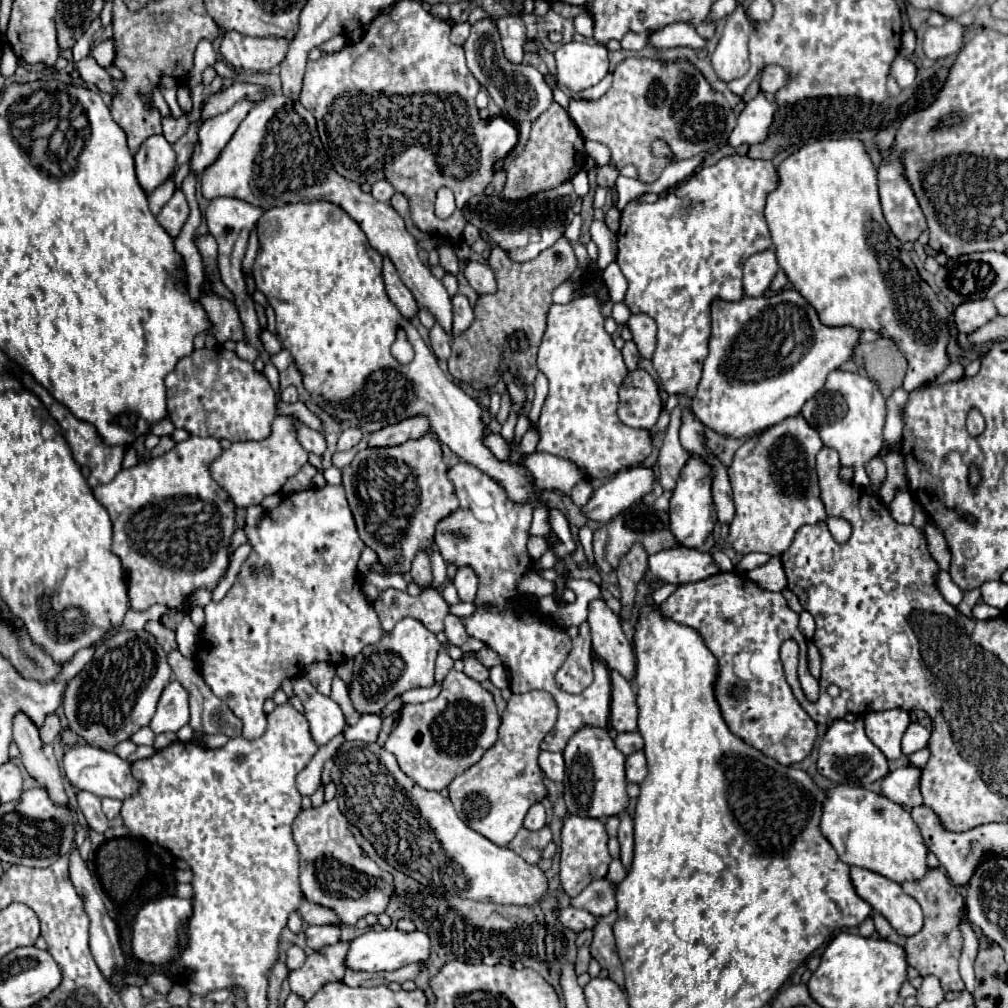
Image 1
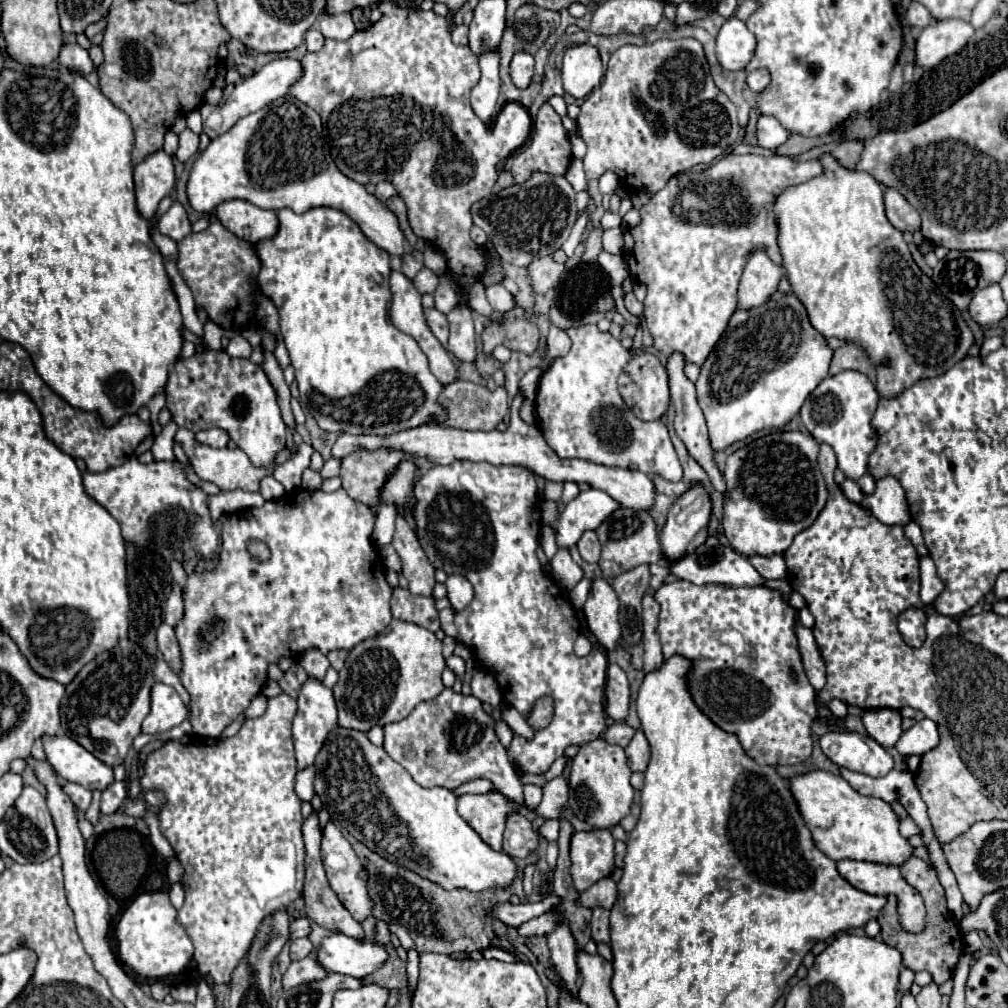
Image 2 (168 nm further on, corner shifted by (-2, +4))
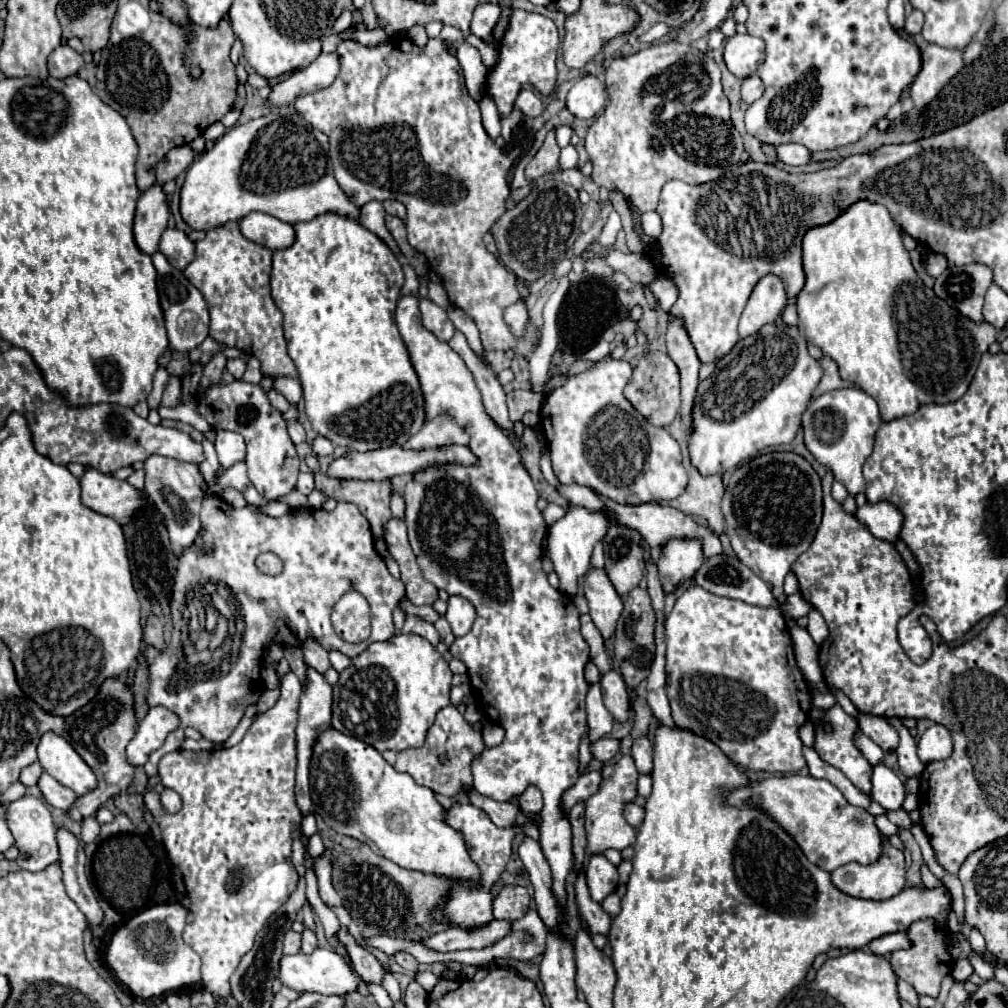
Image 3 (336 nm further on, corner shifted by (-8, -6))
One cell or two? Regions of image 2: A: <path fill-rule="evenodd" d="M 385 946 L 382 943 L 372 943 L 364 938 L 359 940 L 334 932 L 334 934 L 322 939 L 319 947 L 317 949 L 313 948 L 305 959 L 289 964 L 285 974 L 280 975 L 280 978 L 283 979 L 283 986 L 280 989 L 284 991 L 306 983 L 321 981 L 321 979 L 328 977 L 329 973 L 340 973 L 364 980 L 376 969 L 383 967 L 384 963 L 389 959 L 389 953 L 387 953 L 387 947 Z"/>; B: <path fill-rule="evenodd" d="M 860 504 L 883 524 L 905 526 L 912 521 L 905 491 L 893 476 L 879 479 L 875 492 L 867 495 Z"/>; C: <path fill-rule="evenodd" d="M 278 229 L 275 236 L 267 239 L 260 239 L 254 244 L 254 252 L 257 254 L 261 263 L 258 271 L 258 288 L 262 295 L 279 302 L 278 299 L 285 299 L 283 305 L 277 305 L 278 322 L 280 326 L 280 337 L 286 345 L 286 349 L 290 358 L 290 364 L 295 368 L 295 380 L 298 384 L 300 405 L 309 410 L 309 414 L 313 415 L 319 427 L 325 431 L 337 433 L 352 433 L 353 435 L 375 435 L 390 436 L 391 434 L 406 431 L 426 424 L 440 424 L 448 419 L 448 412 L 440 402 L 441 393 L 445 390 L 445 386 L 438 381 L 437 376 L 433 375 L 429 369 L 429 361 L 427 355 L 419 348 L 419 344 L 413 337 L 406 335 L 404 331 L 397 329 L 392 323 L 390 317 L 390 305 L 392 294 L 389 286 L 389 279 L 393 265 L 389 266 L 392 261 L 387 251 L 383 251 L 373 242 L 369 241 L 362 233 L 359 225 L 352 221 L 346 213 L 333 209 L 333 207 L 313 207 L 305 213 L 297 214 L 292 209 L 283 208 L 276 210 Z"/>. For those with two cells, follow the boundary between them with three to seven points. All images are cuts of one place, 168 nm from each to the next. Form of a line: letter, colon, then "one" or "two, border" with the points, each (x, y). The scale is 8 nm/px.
A: two, border (318, 948), (318, 959), (329, 972)
B: one
C: one

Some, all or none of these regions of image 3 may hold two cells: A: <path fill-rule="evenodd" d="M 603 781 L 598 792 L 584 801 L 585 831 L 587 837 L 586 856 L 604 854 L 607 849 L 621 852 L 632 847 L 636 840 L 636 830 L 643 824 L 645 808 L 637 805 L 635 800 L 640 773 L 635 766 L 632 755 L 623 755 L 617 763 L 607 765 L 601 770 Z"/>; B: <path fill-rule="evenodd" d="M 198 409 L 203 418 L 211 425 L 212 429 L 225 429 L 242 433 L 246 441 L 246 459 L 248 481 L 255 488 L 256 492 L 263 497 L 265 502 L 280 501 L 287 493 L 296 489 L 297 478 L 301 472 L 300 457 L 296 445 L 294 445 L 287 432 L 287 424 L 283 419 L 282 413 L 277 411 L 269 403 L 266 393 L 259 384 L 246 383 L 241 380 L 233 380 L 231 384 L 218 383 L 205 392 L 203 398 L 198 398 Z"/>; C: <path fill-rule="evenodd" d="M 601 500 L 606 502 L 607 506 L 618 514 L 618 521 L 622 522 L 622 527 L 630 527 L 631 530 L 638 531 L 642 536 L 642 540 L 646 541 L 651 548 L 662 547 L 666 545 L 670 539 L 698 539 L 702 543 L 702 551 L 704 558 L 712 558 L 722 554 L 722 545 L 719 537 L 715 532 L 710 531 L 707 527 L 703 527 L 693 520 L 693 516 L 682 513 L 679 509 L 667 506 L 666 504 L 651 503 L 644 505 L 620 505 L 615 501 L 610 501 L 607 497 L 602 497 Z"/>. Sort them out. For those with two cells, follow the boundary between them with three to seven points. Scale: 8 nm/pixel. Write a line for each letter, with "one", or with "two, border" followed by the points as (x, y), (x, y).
A: two, border (632, 802), (628, 801), (622, 807), (622, 814), (636, 829)
B: one
C: one

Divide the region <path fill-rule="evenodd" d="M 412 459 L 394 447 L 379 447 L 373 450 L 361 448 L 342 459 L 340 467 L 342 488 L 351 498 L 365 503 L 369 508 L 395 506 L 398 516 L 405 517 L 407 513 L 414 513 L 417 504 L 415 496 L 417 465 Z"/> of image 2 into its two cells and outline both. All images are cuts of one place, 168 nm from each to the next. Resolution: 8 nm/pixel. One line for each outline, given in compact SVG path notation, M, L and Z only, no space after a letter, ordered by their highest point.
M394 447L377 449L361 448L344 457L340 467L342 488L356 501L372 509L378 507L378 492L385 484L386 476L394 471L408 454Z
M412 457L401 460L386 476L378 492L378 507L383 505L395 506L398 516L405 517L407 513L414 513L417 499L415 496L417 465Z

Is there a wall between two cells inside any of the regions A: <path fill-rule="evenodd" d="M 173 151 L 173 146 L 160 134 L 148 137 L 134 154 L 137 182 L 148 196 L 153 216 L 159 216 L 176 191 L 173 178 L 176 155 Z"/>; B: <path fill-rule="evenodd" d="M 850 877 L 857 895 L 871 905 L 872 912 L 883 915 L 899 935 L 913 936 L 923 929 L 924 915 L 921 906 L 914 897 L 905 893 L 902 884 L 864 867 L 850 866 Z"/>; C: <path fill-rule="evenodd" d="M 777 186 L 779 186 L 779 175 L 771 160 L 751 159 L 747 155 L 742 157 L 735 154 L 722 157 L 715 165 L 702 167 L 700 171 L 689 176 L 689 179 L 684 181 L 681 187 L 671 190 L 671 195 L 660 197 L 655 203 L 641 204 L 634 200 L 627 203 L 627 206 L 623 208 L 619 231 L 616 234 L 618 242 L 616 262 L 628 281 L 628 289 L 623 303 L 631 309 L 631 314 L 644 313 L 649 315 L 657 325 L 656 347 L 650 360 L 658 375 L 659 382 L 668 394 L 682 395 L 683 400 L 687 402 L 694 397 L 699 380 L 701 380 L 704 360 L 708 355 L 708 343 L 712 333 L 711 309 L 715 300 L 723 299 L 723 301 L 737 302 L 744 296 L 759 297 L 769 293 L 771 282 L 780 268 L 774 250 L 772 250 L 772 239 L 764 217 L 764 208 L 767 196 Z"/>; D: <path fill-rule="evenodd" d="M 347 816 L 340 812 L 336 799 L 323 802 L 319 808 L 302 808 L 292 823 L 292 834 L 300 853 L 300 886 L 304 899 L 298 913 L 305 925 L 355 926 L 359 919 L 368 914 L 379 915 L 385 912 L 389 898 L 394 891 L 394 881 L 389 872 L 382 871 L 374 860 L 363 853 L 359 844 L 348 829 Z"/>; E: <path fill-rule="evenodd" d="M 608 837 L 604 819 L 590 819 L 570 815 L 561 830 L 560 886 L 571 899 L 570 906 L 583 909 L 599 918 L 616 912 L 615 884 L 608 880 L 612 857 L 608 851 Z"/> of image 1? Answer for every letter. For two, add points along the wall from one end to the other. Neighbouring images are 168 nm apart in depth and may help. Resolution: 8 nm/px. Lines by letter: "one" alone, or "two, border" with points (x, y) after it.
A: two, border (172, 177), (157, 186), (149, 196)
B: one
C: two, border (771, 249), (767, 248), (755, 252), (742, 265), (741, 284), (744, 295)
D: two, border (304, 898), (306, 897), (331, 909), (342, 923)
E: two, border (606, 877), (591, 880), (571, 898)

